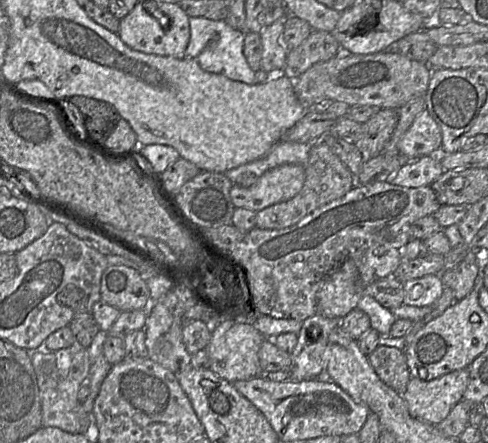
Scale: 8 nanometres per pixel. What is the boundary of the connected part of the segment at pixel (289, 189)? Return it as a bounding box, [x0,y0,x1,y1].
[230,164,305,212]

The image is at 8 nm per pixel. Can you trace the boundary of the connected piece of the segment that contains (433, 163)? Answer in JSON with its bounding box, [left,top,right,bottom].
[386,155,444,188]

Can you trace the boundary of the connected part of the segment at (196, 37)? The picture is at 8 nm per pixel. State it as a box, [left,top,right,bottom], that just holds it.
[185,17,255,85]

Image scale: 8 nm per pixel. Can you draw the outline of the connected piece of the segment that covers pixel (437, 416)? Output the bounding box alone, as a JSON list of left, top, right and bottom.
[402,368,470,425]

